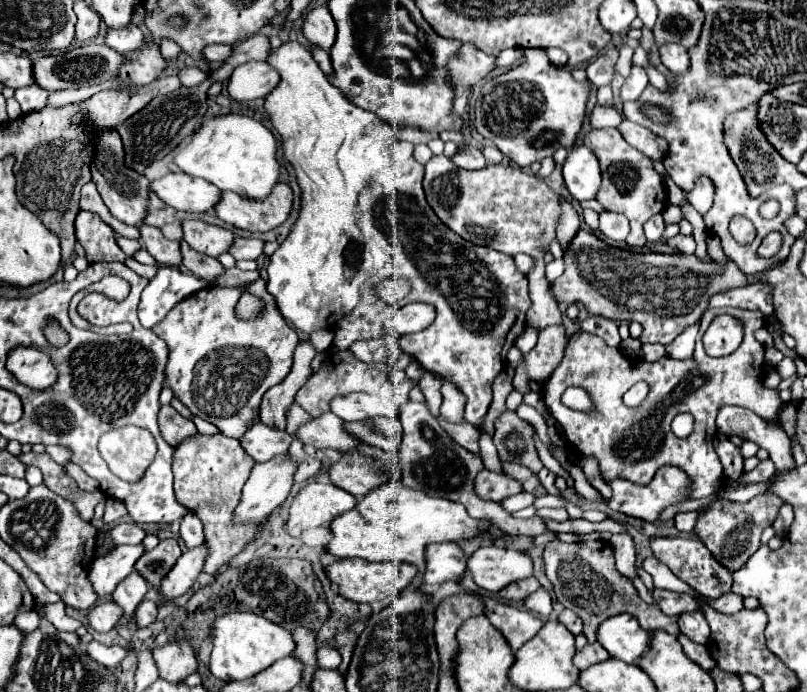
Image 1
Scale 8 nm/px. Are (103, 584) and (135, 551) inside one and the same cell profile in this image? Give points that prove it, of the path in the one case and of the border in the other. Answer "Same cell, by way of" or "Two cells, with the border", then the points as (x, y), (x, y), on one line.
Same cell, by way of (106, 582)

